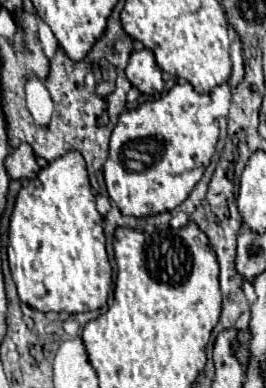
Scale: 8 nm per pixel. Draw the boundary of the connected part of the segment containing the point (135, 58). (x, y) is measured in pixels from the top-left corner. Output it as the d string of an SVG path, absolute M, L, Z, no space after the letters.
M147 48L131 52L131 58L129 58L127 68L125 68L125 74L127 74L129 82L135 88L139 88L139 92L143 92L143 94L157 96L165 88L163 72L155 62L153 52L147 50Z

